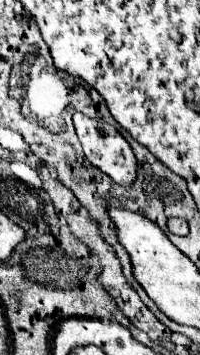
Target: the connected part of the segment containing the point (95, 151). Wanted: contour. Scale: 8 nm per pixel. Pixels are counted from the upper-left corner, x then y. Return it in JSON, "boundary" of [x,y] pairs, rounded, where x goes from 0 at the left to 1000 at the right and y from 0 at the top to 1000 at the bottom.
{"boundary":[[[380,318],[370,324],[370,352],[380,352],[380,375],[390,375],[390,392],[420,414],[420,437],[430,448],[510,476],[540,499],[560,499],[580,515],[600,521],[660,521],[670,504],[680,504],[680,442],[660,431],[660,414],[640,408],[640,397],[600,380],[600,369],[520,341],[490,341],[490,335],[450,335],[410,318]]]}

